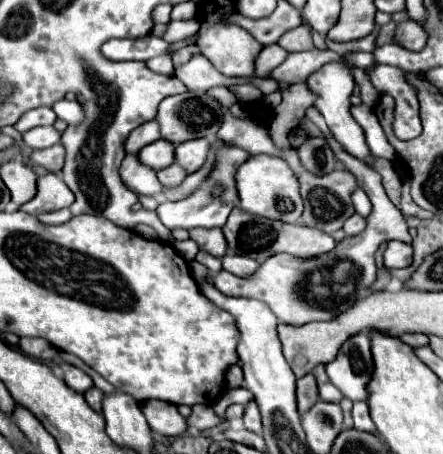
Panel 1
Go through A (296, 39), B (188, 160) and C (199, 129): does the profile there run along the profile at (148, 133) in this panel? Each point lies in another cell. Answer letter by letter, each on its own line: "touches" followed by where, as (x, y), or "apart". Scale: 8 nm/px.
A: apart
B: apart
C: touches (159, 127)

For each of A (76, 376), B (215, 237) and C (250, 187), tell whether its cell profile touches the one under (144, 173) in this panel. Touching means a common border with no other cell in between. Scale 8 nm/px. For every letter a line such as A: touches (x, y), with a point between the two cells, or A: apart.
A: apart
B: apart
C: apart

